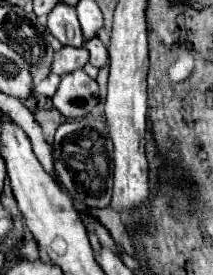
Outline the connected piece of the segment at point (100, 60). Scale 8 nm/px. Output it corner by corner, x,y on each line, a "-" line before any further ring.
91,37
91,39
83,39
83,47
89,51
89,63
95,67
103,67
109,59
107,49
103,47
103,43
99,41
99,37

